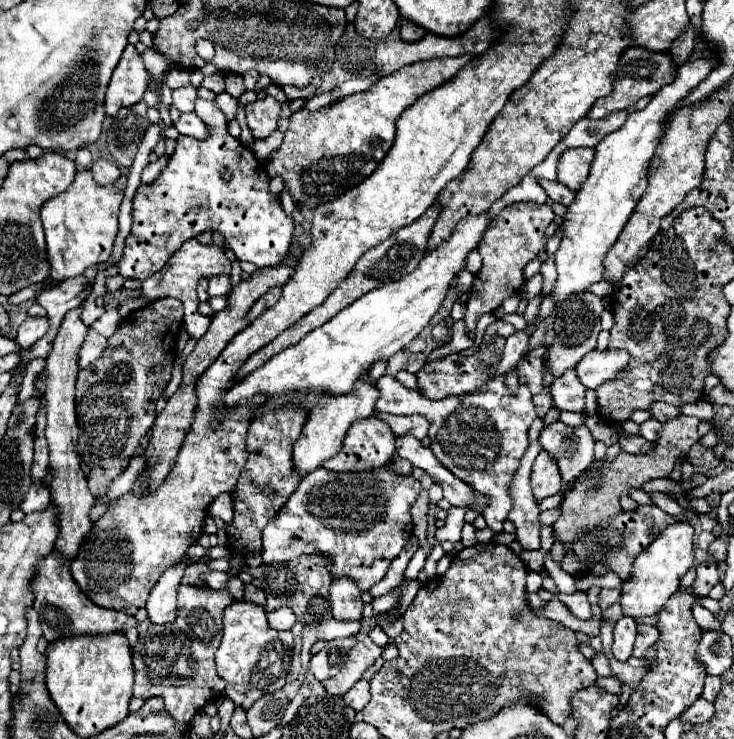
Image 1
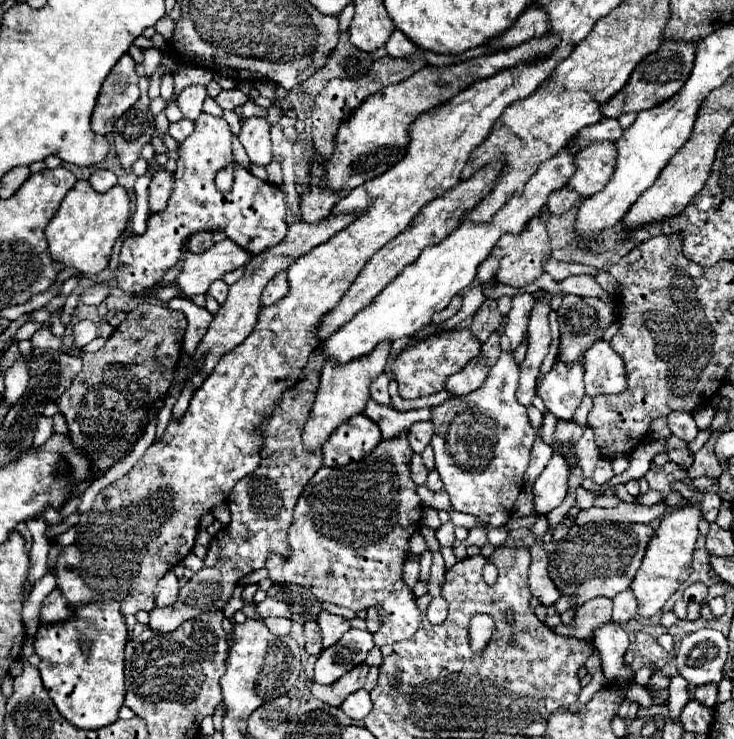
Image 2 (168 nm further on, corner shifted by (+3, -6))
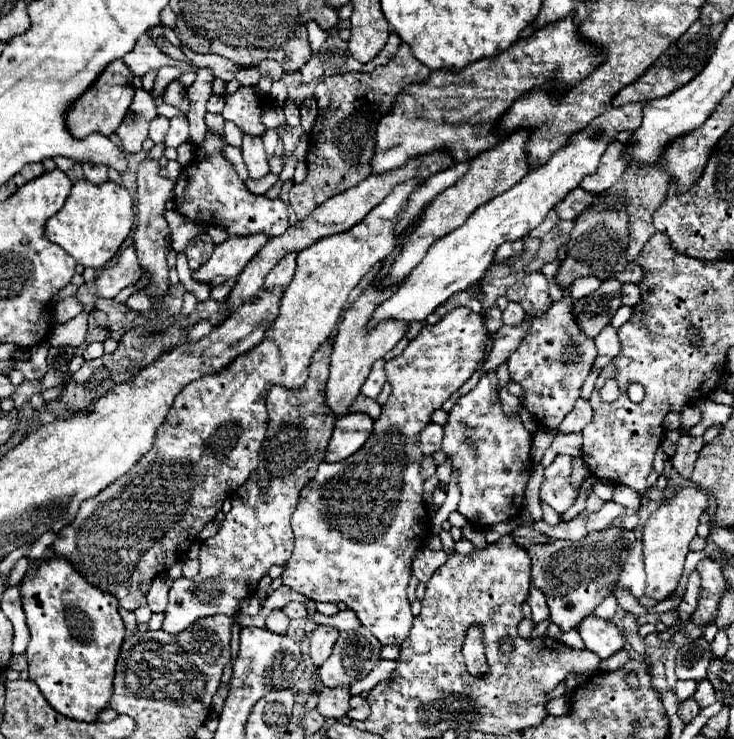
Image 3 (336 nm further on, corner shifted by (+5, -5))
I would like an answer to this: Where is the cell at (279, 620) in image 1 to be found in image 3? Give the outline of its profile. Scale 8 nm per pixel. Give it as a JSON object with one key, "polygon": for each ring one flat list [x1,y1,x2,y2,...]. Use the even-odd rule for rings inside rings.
{"polygon":[[274,611,274,613,266,619,266,629,272,631,272,633,286,633,288,623,290,623,290,619,286,619,282,611]]}

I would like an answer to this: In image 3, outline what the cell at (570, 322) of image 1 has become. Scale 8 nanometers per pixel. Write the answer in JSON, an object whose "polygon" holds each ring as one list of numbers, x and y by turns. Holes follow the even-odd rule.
{"polygon":[[606,279,598,291,576,299,572,313,580,331,594,339,606,325,610,325,610,319,620,305,620,281]]}

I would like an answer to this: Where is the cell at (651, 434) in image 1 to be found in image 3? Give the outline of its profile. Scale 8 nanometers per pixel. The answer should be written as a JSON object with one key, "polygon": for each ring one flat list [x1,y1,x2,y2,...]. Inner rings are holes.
{"polygon":[[680,437,676,453,672,457,672,465,684,479,690,477,694,463,696,463,696,457,702,447,704,447,702,437]]}

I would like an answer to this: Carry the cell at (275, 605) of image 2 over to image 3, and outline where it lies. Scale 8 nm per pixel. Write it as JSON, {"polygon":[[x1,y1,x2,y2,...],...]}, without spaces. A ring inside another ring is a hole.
{"polygon":[[288,603,282,607,284,615,290,617,290,619,300,619,300,617,306,617,306,607,302,603]]}

